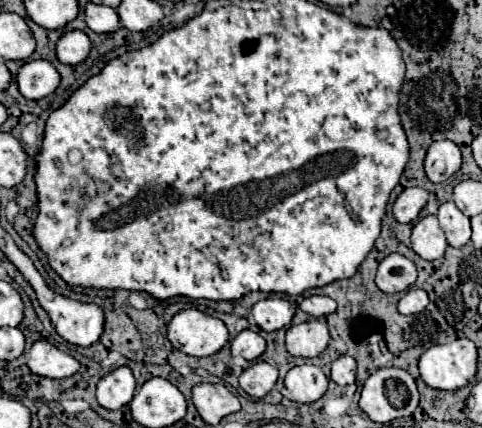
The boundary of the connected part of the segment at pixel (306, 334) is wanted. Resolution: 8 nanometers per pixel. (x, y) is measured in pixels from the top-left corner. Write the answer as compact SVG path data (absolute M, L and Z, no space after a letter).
M309 319L301 325L291 325L285 335L287 351L295 357L317 357L329 343L327 325L319 319Z

